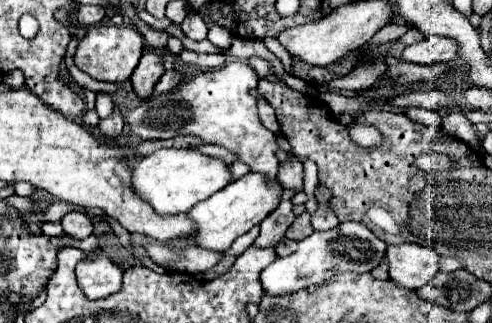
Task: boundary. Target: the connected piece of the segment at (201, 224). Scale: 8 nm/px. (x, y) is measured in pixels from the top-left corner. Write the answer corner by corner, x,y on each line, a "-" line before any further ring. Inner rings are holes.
249,172
247,176
235,180
229,186
225,186
223,190
219,190
215,196
195,204
187,212
187,218
195,224
195,232
191,236
165,240
161,244
165,244
173,252
183,252
187,248
203,248
203,250
213,250
213,252
225,252
225,250
231,248
231,244
237,236
249,232
255,224
259,224
263,218
267,218
277,208
281,192
283,192
283,186
279,186
279,182
275,182
275,186
267,186
267,182
263,182
261,174

